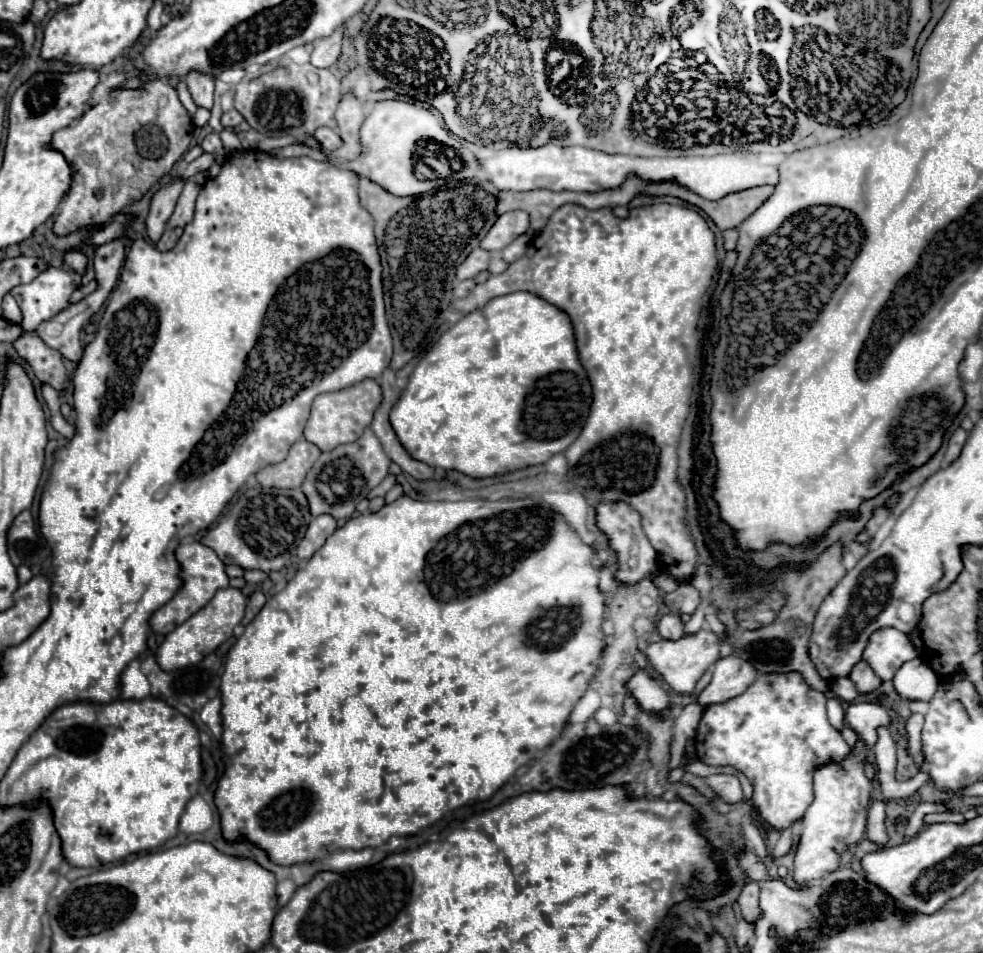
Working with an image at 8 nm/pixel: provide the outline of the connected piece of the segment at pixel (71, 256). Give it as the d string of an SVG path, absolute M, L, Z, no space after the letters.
M72 248L64 254L64 264L76 272L84 272L88 264L88 256L84 254L82 248Z

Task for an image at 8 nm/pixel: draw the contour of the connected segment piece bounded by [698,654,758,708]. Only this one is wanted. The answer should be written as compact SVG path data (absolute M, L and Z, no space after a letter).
M736 654L724 656L716 660L712 670L712 682L700 692L698 702L706 708L706 704L718 704L722 700L730 700L742 694L758 676L758 670L750 660L744 660Z

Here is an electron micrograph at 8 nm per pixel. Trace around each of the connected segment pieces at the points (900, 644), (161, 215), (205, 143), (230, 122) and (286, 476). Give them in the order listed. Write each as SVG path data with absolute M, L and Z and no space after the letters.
M880 628L872 632L868 646L862 652L862 660L866 660L882 680L892 680L894 672L916 656L909 636L896 628Z
M176 178L172 180L168 186L162 186L150 200L150 210L146 216L146 228L148 228L148 236L152 242L158 242L158 238L162 236L164 228L166 228L166 220L172 216L174 212L174 204L182 192L184 180Z
M210 132L210 134L204 136L204 140L202 140L202 148L204 148L206 152L214 152L214 154L216 154L216 162L224 162L226 152L224 152L222 140L220 140L220 136L218 136L216 132Z
M232 108L232 110L228 110L228 112L222 114L222 126L224 128L236 128L242 120L244 118L242 118L242 114L236 108Z
M298 440L290 448L286 460L262 468L256 478L266 488L300 488L314 460L318 460L318 446L310 444L308 440Z

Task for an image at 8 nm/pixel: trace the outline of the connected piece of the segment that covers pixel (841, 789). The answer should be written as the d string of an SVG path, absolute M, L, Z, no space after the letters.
M858 740L842 762L820 764L814 770L814 800L802 818L800 840L794 846L796 886L810 886L814 880L820 880L830 872L836 872L842 864L844 848L854 846L858 840L862 840L866 832L866 806L870 802L872 790L872 782L864 774L864 764L868 756L870 748L864 740Z

